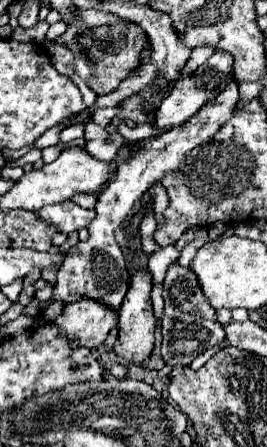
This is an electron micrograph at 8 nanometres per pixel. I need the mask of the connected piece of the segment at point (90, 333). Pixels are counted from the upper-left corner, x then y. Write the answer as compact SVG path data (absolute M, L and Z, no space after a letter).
M74 301L62 309L54 319L54 325L60 329L68 341L78 341L80 347L96 349L108 337L108 331L116 325L118 313L100 305L96 301Z

